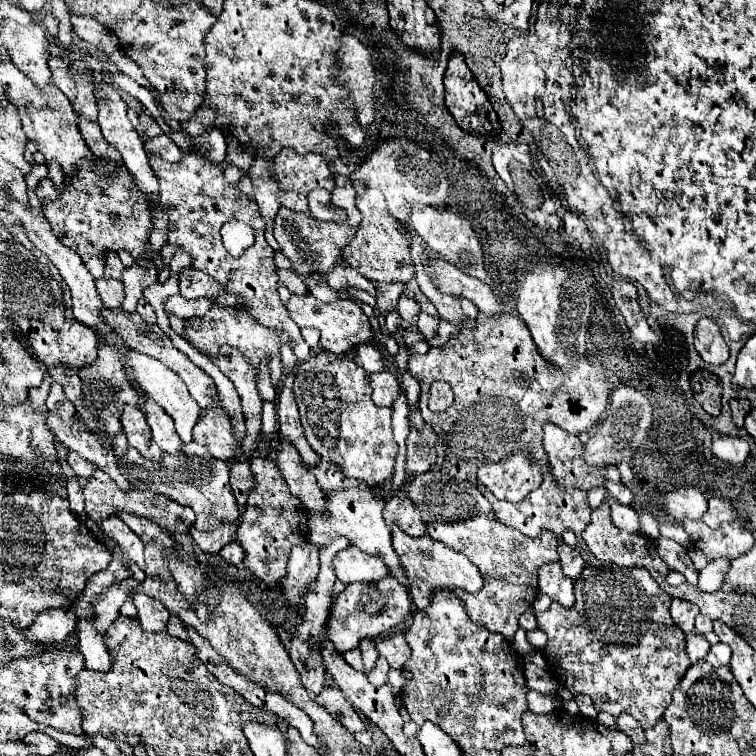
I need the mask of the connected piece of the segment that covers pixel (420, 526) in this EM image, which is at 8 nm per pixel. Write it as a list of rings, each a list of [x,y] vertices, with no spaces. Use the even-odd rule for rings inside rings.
[[[405,494],[391,496],[387,500],[385,510],[383,510],[383,518],[385,518],[387,526],[397,524],[409,536],[423,536],[425,530],[427,530],[427,526],[421,520],[421,514],[417,512],[413,502]]]

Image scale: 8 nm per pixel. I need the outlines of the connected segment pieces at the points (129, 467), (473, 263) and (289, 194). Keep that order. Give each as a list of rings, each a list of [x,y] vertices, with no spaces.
[[[189,442],[181,446],[181,452],[176,455],[163,453],[160,462],[152,462],[145,459],[135,448],[129,448],[129,452],[123,458],[115,460],[115,466],[123,474],[123,478],[131,484],[131,488],[137,490],[153,490],[157,494],[165,494],[167,498],[173,498],[175,502],[189,506],[195,510],[195,514],[205,512],[213,514],[225,524],[239,524],[239,504],[233,496],[231,484],[229,484],[229,470],[231,462],[225,464],[223,460],[213,458],[205,446],[197,442]]]
[[[413,206],[409,222],[415,228],[415,232],[427,242],[427,246],[439,258],[445,258],[447,262],[451,262],[451,264],[455,264],[457,268],[463,270],[465,274],[485,282],[487,270],[485,270],[485,264],[483,264],[483,246],[481,246],[481,240],[479,240],[477,232],[469,230],[469,220],[467,218],[463,218],[463,216],[455,214],[455,212],[449,212],[445,208]]]
[[[283,148],[273,160],[273,178],[279,184],[277,198],[281,206],[295,212],[307,212],[307,194],[317,188],[333,190],[335,180],[321,154],[297,154],[291,148]]]

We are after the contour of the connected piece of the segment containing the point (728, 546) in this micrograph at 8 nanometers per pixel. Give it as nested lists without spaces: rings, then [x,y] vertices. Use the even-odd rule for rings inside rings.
[[[685,520],[685,532],[691,536],[691,542],[705,554],[707,560],[727,558],[733,560],[745,554],[753,544],[753,534],[741,522],[721,524],[719,528],[709,528],[701,520]]]

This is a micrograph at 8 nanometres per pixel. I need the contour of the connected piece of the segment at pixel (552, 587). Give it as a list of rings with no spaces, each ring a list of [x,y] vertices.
[[[557,562],[545,564],[539,570],[539,590],[565,608],[571,608],[575,604],[573,580],[561,572],[561,566]]]

